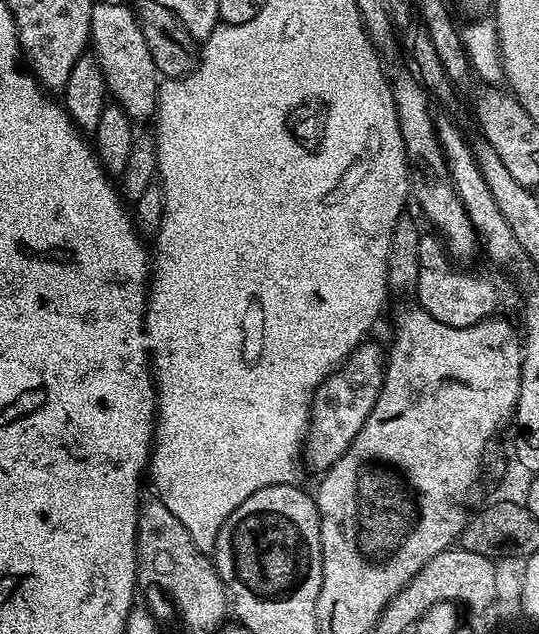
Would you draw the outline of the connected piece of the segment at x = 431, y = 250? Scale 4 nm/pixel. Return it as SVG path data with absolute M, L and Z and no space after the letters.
M424 235L420 239L420 275L415 289L417 304L427 309L440 323L467 329L478 321L493 317L498 309L498 285L490 277L473 277L457 273L445 244L437 236Z

